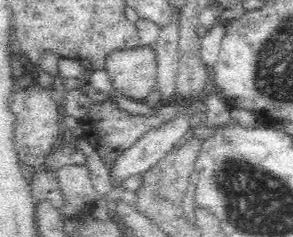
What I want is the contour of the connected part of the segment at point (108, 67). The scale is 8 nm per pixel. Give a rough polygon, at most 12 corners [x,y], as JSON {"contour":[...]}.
{"contour":[[151,46],[113,51],[116,94],[144,101],[156,82]]}

